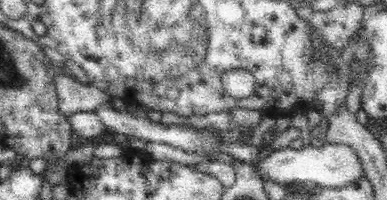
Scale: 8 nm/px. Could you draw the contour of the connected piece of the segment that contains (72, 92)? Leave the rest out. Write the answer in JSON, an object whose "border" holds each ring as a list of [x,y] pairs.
{"border":[[[56,74],[55,86],[58,105],[65,116],[77,111],[94,111],[99,104],[109,104],[112,101],[100,88],[91,84],[85,85],[67,75]]]}

